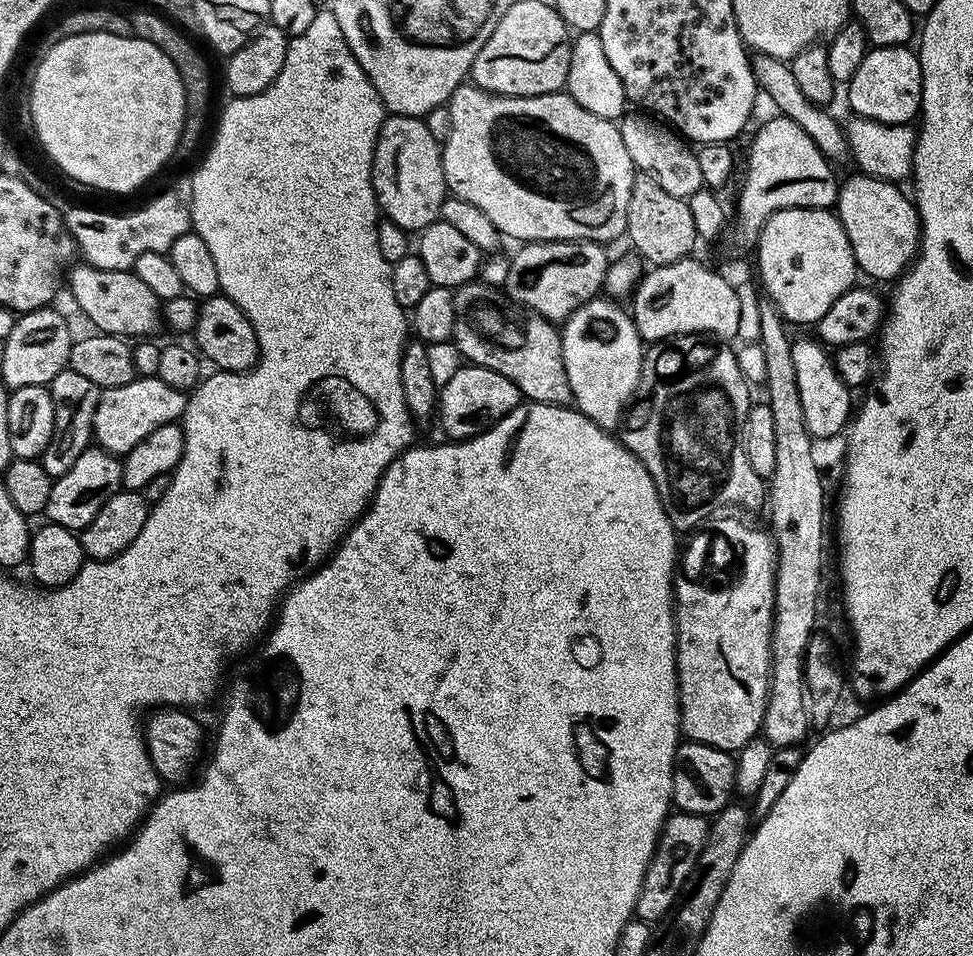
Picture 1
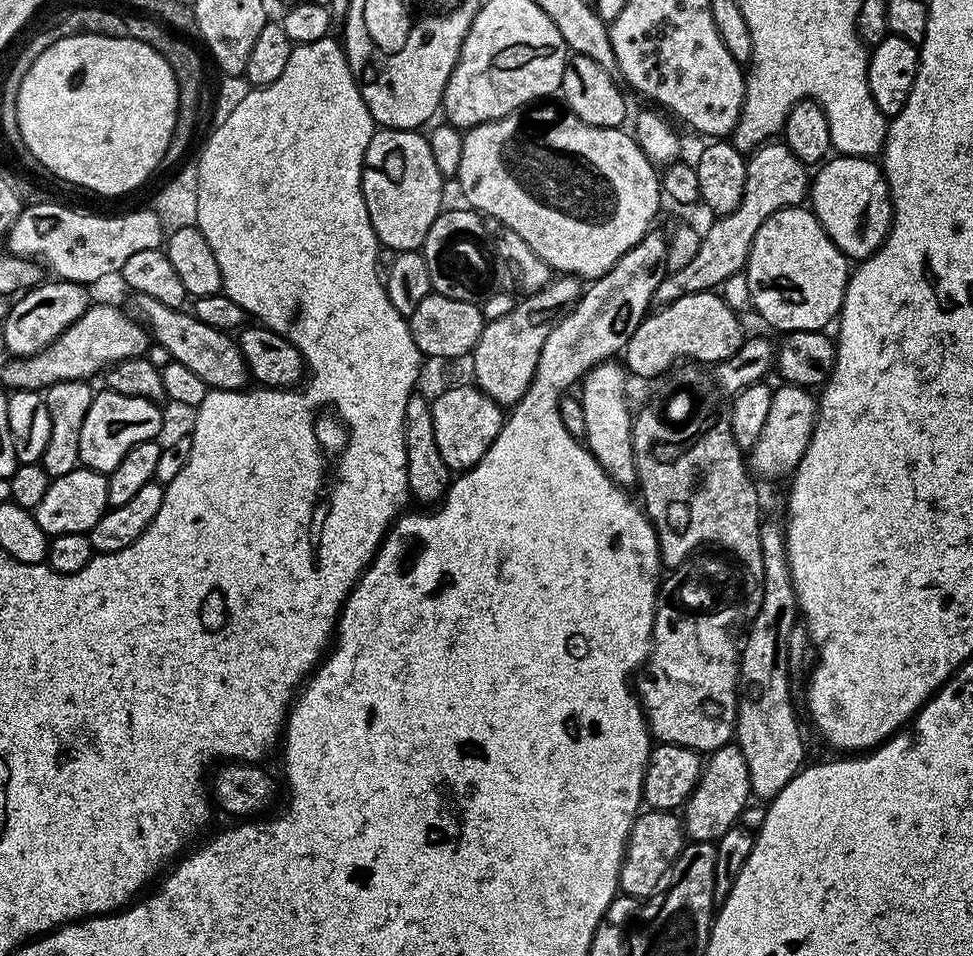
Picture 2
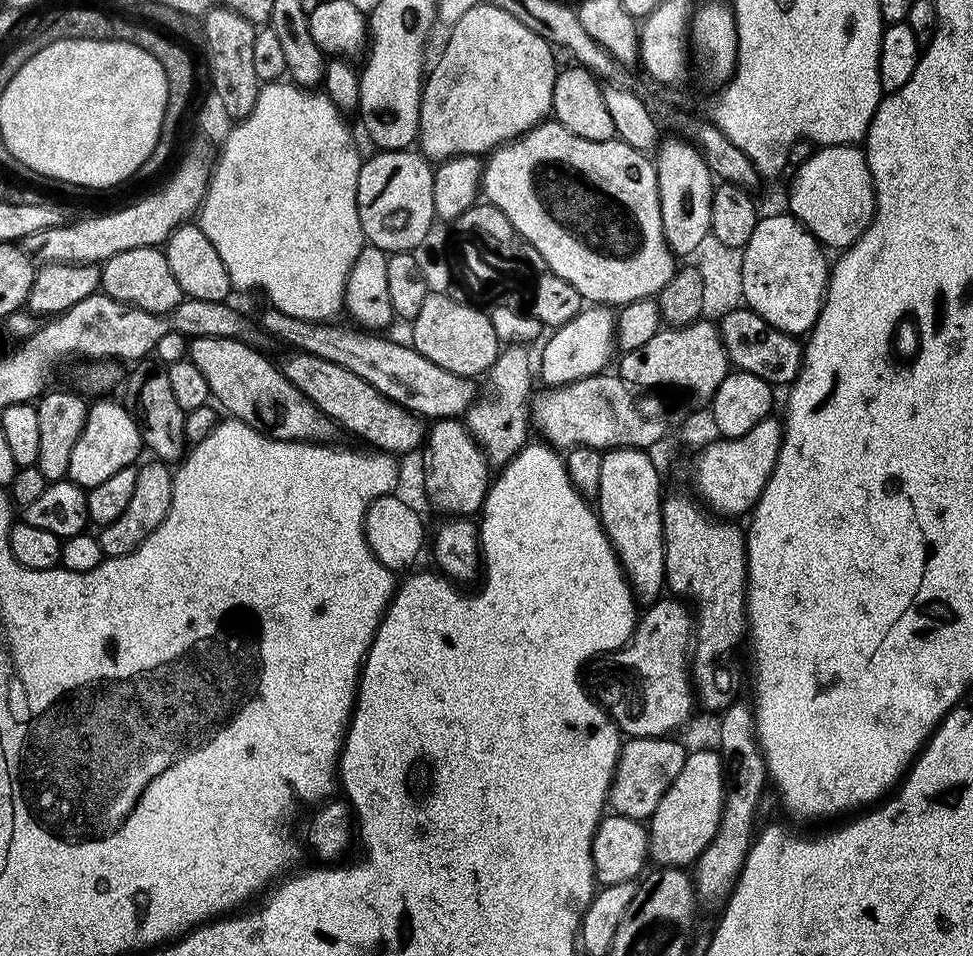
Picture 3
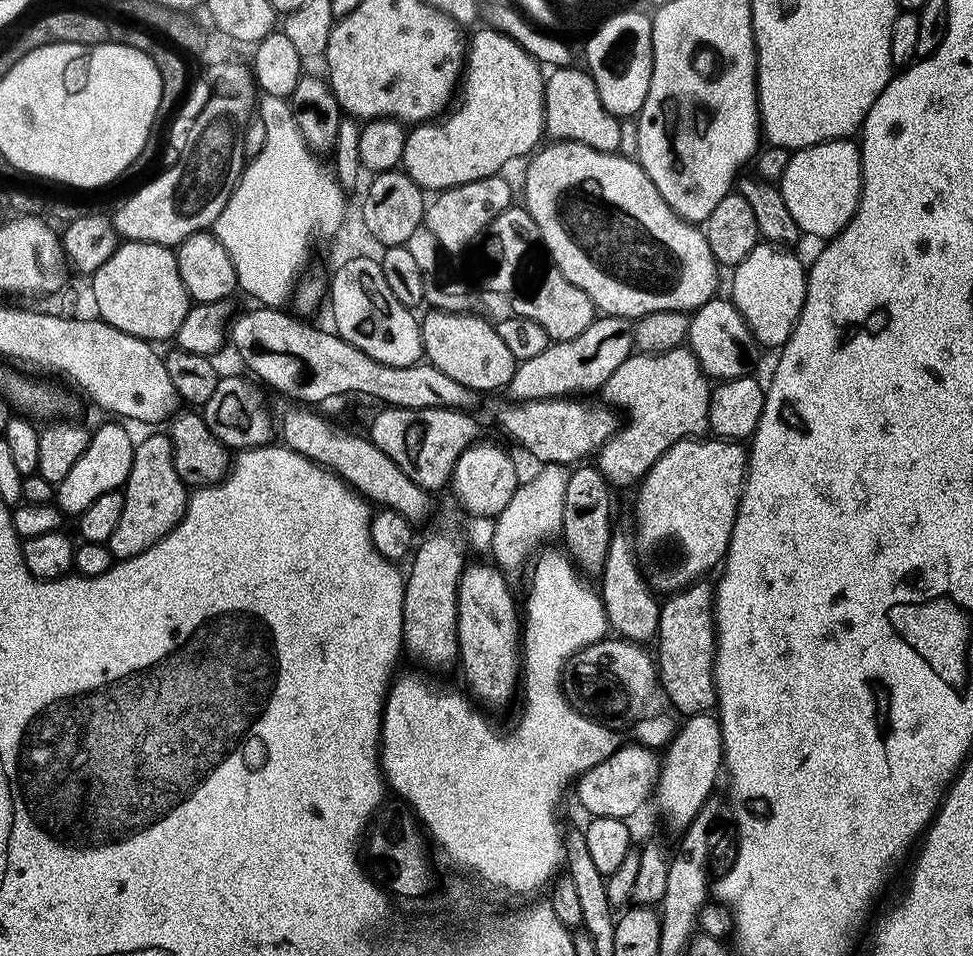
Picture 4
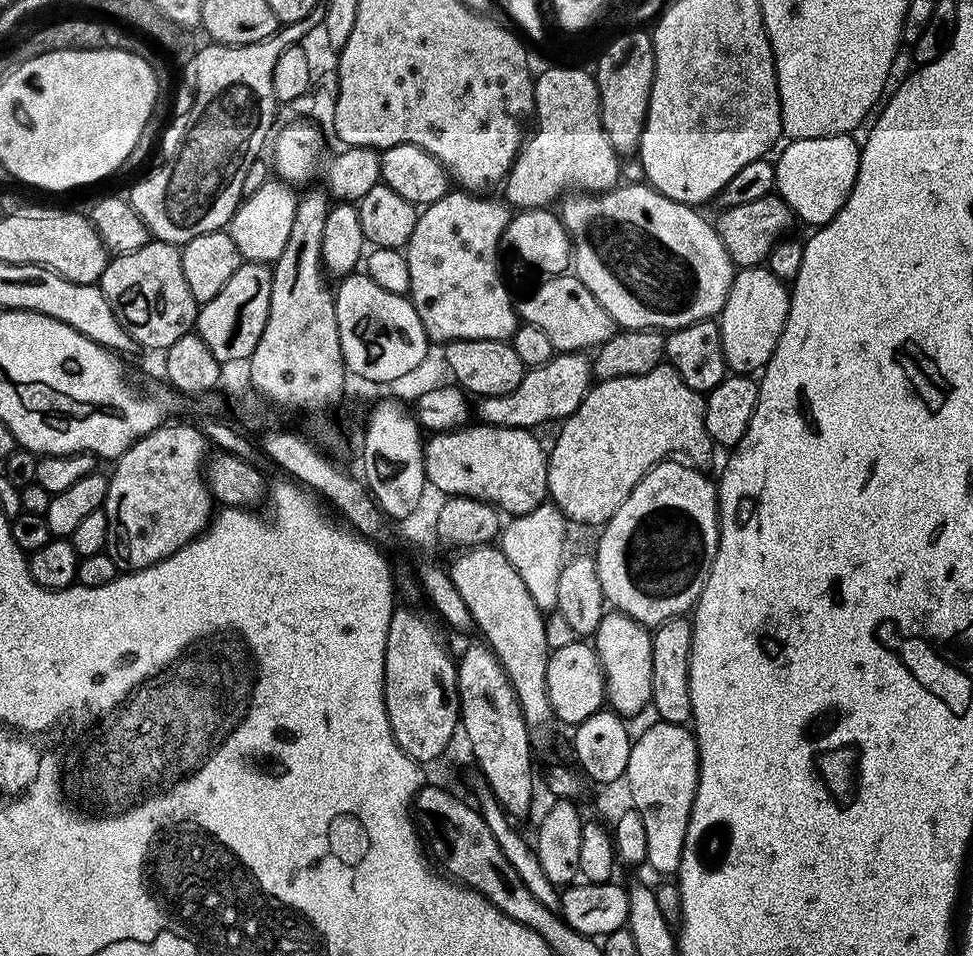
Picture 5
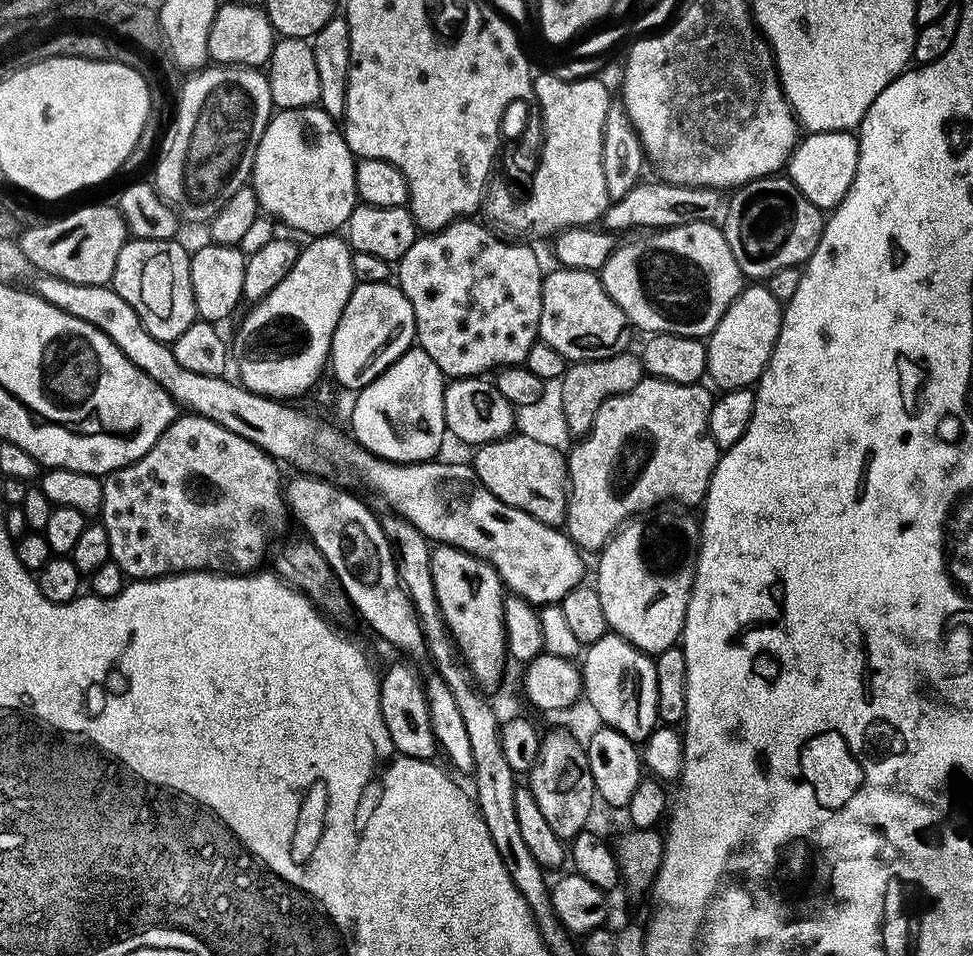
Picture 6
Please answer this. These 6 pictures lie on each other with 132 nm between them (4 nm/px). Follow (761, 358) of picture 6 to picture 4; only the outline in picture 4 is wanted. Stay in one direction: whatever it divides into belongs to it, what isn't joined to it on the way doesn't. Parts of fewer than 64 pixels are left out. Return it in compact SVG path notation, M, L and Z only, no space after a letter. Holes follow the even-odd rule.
M761 242L742 258L742 262L731 269L732 293L730 299L742 318L750 326L754 338L765 349L779 350L790 338L806 298L808 274L795 251L784 246Z

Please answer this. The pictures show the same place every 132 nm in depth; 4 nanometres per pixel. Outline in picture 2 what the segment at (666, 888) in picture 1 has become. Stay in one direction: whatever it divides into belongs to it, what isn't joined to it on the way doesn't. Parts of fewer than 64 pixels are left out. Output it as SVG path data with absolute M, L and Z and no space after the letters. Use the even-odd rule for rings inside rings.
M644 810L637 815L628 835L628 844L624 848L624 861L620 867L619 891L625 896L647 898L661 887L660 879L673 871L676 860L686 847L686 833L681 817L675 811Z

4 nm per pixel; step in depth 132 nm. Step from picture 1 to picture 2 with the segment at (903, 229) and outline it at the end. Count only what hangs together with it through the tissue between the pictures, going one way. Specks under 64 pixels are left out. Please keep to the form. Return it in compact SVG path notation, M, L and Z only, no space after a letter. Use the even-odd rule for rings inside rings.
M836 154L825 159L818 171L820 173L810 180L810 211L849 261L870 258L884 245L892 228L892 191L888 188L883 167L866 156Z

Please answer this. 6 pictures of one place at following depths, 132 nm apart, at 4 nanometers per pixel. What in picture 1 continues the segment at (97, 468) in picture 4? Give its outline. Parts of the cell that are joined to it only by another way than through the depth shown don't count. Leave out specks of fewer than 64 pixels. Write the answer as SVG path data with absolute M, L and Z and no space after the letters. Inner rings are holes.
M141 376L126 386L105 388L100 393L100 401L94 410L92 434L95 443L105 452L120 458L130 451L146 434L158 430L158 426L177 423L184 415L184 407L188 405L188 396L183 392L166 386L156 376Z

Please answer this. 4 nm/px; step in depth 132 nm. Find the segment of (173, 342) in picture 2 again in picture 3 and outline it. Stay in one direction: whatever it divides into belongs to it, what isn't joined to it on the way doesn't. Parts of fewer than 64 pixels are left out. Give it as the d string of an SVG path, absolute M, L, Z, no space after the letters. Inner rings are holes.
M195 338L189 343L187 359L194 362L194 366L198 366L198 370L202 374L206 374L206 383L210 385L212 391L212 400L215 401L221 409L225 408L229 413L227 414L231 419L238 420L249 424L251 428L257 428L259 432L263 432L266 436L272 436L276 440L303 440L305 442L328 442L333 439L332 435L338 432L337 425L326 414L322 414L318 410L318 406L314 406L314 402L310 402L310 398L306 398L306 394L302 394L302 390L298 390L298 386L294 386L287 378L284 377L283 371L279 367L272 365L272 360L268 356L263 356L256 348L251 348L248 345L247 339L241 338L235 340L234 338Z

